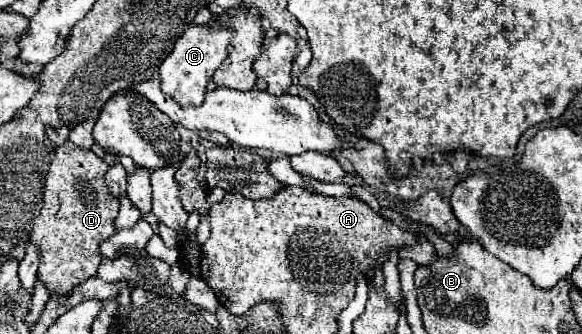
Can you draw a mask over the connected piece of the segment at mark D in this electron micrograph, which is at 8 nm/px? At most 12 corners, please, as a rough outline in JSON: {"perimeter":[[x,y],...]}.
{"perimeter":[[56,147],[30,235],[38,277],[94,277],[120,203],[108,163]]}

